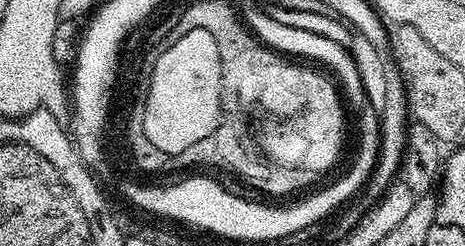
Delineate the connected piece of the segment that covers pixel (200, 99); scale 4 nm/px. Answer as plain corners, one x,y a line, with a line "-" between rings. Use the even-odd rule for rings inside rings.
185,29
176,38
174,45
164,55
158,55
155,59
156,62
152,66
152,78
149,80
148,97
145,99
143,131
146,139
159,151
169,155
184,153
186,147
194,147
194,143
206,139
206,135
214,132
222,116
220,111
220,60
218,59
218,43
214,43
214,35
210,35
210,31

